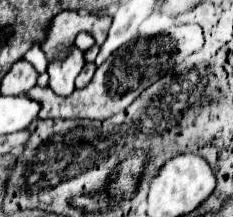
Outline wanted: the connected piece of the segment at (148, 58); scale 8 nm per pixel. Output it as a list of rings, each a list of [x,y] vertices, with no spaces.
[[[175,25],[167,33],[135,39],[123,45],[101,67],[97,67],[97,71],[95,71],[95,63],[85,63],[83,71],[77,75],[77,81],[75,81],[77,89],[69,97],[61,97],[53,93],[49,87],[39,87],[39,85],[35,85],[27,93],[27,97],[41,103],[41,111],[39,111],[41,119],[99,119],[103,121],[119,111],[125,111],[147,87],[151,87],[155,81],[171,73],[175,65],[183,63],[189,55],[199,51],[203,43],[205,43],[205,37],[203,37],[201,25]]]

